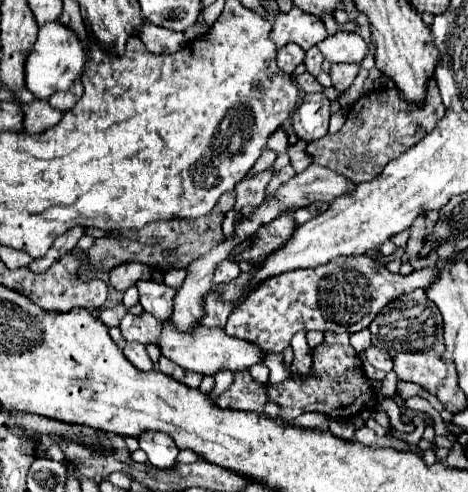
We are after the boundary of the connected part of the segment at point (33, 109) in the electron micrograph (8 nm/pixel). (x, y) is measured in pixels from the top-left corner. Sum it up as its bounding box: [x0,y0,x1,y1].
[22,100,62,134]

